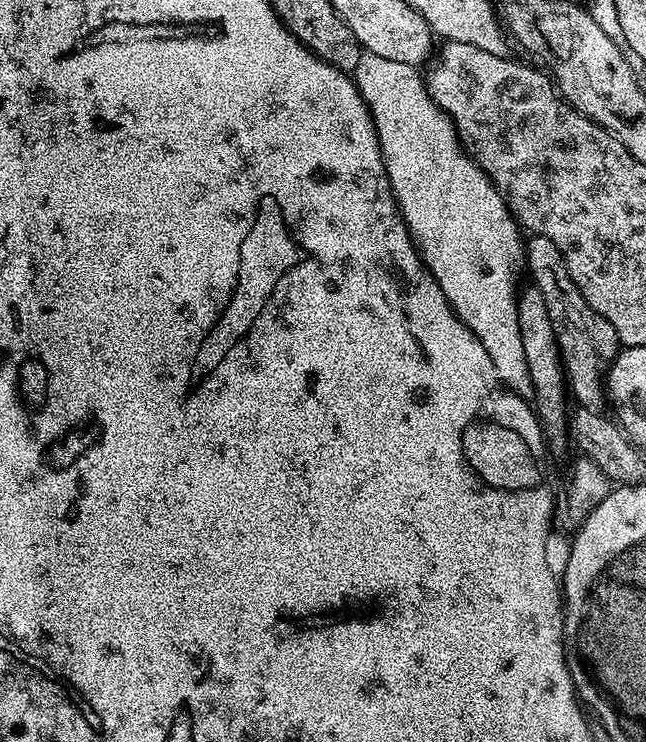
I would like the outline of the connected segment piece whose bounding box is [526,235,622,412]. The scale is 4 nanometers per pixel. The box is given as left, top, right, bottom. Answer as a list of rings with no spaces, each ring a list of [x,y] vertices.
[[[529,235],[526,240],[526,265],[533,276],[534,286],[542,294],[546,302],[546,310],[550,310],[550,321],[553,323],[557,346],[563,360],[564,375],[567,376],[567,387],[571,395],[576,395],[576,404],[600,412],[606,404],[606,377],[612,359],[616,357],[622,345],[614,326],[598,314],[582,298],[578,286],[570,278],[566,270],[566,262],[562,258],[562,250],[550,242],[545,236]]]

